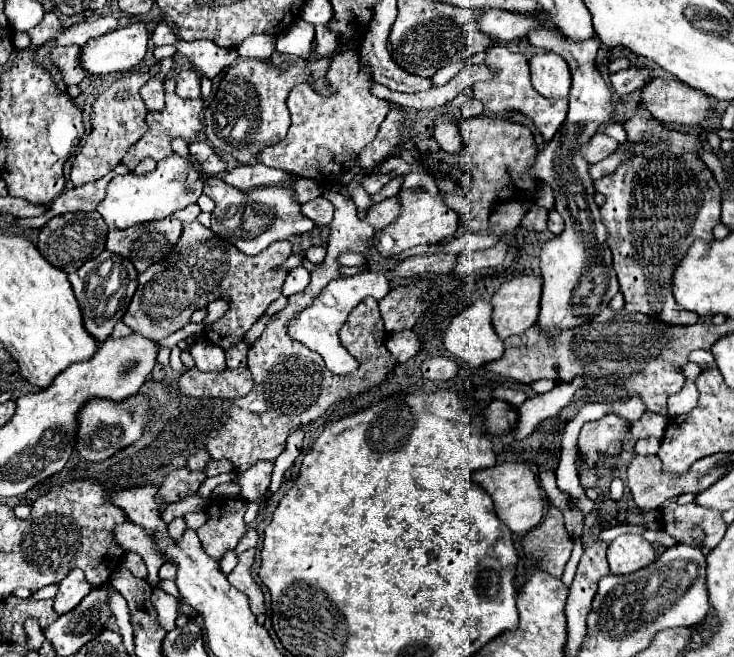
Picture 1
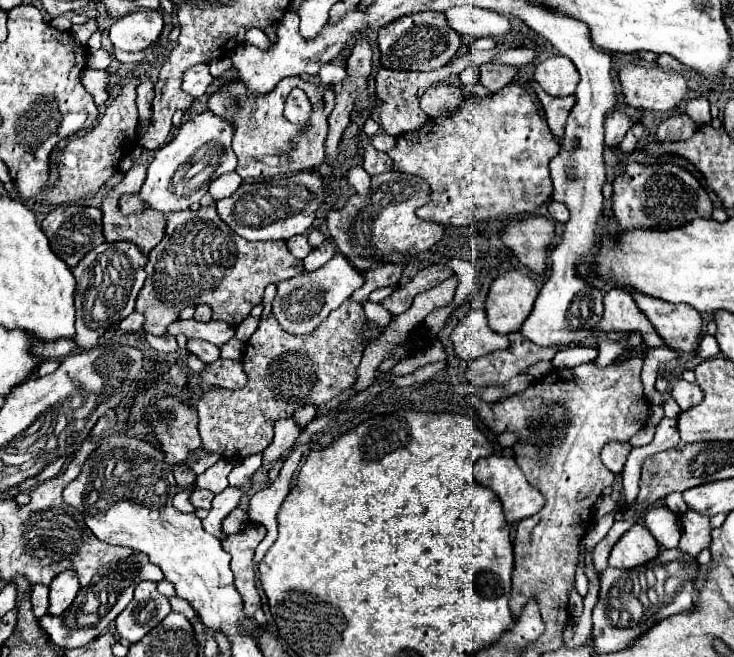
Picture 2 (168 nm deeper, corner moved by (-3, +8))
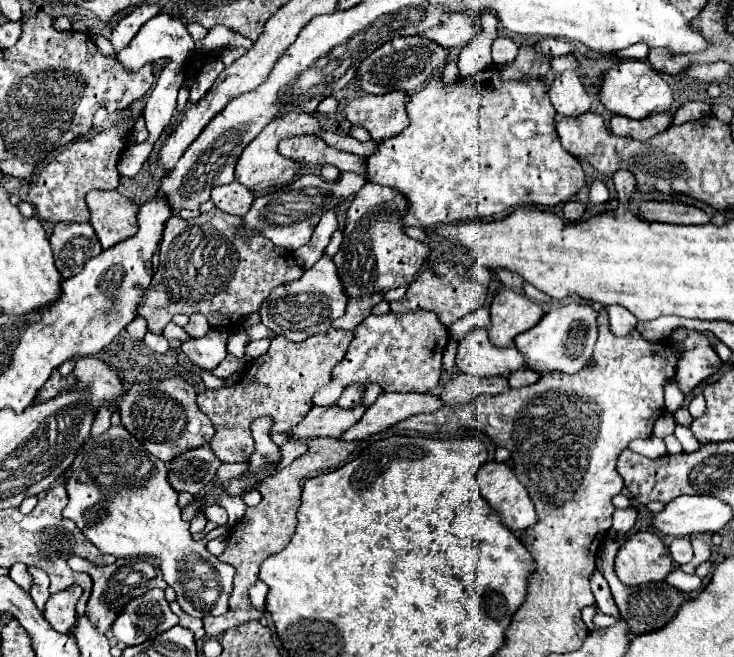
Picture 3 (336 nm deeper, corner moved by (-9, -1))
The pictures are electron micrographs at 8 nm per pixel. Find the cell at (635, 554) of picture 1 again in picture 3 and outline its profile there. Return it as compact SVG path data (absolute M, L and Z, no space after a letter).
M636 532L618 548L614 570L620 582L630 588L662 582L672 570L672 558L658 534Z

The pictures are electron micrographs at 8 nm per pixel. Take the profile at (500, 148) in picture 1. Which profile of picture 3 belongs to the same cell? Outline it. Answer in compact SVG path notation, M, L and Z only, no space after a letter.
M496 66L480 70L474 84L472 76L458 78L450 84L442 82L442 76L434 76L424 88L410 94L406 104L410 126L400 134L378 142L376 154L366 158L366 180L394 188L408 200L410 208L402 218L406 226L432 230L440 224L494 218L492 214L502 214L522 204L552 208L568 202L588 186L580 160L562 150L556 134L556 110L538 76L504 80Z

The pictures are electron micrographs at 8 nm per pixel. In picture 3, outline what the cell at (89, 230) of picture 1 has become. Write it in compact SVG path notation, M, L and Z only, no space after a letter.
M56 224L50 236L54 262L62 278L72 278L84 264L102 252L102 246L88 224Z

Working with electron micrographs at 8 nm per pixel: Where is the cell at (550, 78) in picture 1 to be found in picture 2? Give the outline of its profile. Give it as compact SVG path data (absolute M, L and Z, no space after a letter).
M550 55L548 59L536 65L534 79L548 95L566 97L566 95L574 95L580 77L566 55Z

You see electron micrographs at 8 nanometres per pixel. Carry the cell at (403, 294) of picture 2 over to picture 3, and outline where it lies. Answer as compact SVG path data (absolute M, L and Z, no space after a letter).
M440 262L440 264L432 264L426 270L422 270L418 278L410 284L406 296L402 300L390 302L390 310L394 312L410 312L410 310L420 310L420 308L432 310L438 314L444 326L450 326L456 320L470 314L472 310L476 310L478 306L482 306L484 300L486 300L486 288L468 276L466 266L452 264L452 262Z

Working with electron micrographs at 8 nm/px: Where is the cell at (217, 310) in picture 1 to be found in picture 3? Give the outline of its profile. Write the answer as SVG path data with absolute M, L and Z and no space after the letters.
M192 314L192 316L190 316L190 322L184 326L184 332L196 338L196 336L206 334L208 328L210 328L210 324L208 324L208 320L206 320L202 314Z

